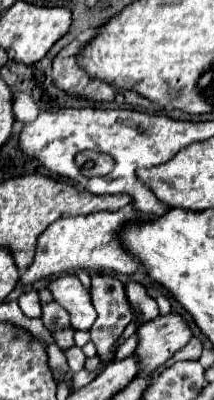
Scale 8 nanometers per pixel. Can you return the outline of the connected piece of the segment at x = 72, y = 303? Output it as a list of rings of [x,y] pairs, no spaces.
[[[62,275],[56,281],[48,285],[54,299],[68,309],[72,317],[72,329],[88,331],[92,323],[96,321],[96,311],[92,307],[90,293],[82,287],[80,279],[76,275]]]

